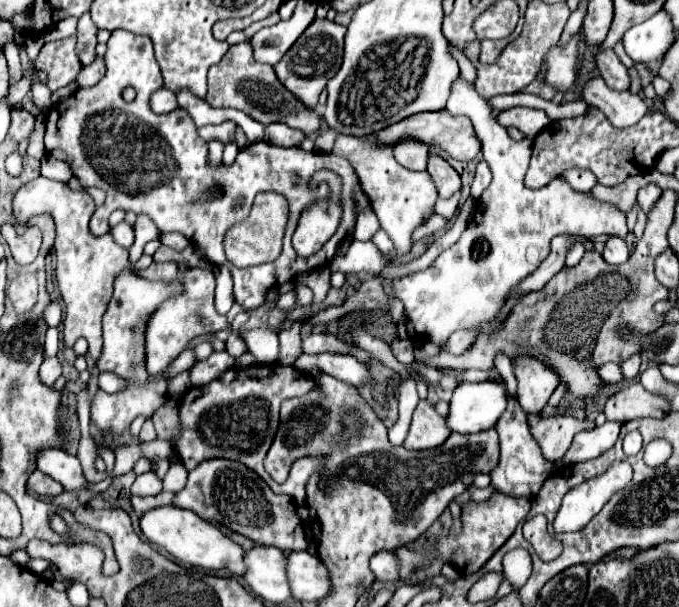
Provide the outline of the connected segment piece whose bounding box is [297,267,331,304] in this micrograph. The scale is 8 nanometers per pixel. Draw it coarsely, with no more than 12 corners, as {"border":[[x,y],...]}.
{"border":[[330,269],[298,276],[297,283],[313,290],[313,304],[321,304],[331,290]]}

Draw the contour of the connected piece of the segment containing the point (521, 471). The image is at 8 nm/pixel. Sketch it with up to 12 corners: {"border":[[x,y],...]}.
{"border":[[511,394],[497,420],[495,492],[535,496],[553,464]]}

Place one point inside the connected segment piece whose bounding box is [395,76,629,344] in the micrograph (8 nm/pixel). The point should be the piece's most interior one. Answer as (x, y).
(465, 287)

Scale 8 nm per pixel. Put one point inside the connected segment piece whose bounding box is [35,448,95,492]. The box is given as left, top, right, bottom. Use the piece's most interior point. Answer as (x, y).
(62, 466)

